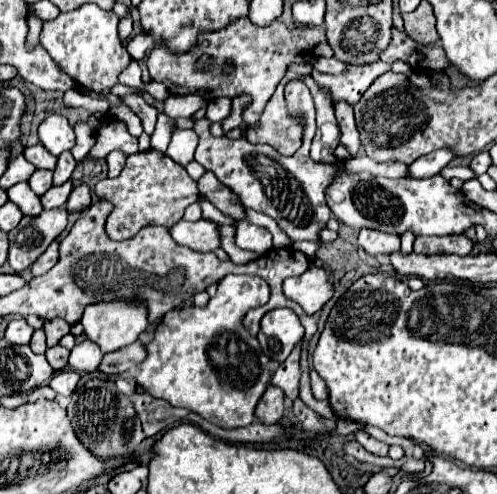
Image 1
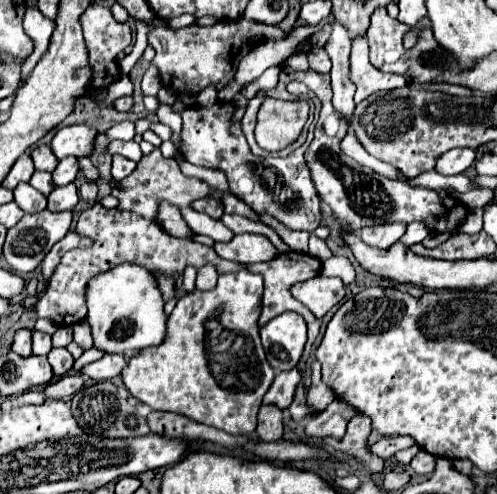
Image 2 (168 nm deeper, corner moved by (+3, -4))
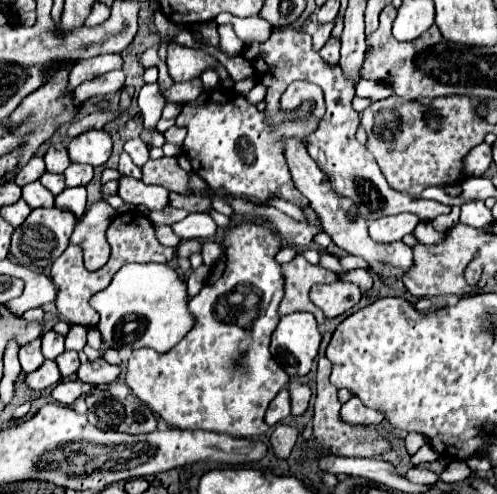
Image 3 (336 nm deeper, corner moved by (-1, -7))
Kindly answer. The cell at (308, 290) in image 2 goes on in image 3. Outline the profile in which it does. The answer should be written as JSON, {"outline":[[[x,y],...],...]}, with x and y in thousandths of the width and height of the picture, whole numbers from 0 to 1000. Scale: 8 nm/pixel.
{"outline":[[[668,571],[668,575],[640,575],[628,579],[624,607],[652,632],[656,644],[676,644],[704,628],[724,607],[724,583],[700,571]]]}

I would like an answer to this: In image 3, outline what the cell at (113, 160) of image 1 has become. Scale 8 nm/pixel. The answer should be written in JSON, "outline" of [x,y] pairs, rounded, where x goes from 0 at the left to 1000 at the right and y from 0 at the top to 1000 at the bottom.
{"outline":[[[245,308],[241,312],[241,332],[237,332],[237,348],[241,352],[254,352],[254,356],[266,356],[266,360],[282,360],[286,356],[286,348],[282,348],[282,340],[262,324],[262,316],[254,312],[254,308]]]}

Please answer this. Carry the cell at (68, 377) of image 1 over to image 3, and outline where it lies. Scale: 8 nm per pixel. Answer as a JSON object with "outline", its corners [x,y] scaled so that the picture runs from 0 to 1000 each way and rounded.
{"outline":[[[125,769],[109,781],[105,789],[105,806],[129,822],[141,822],[153,806],[161,806],[165,798],[181,794],[181,777],[169,777],[161,769]]]}

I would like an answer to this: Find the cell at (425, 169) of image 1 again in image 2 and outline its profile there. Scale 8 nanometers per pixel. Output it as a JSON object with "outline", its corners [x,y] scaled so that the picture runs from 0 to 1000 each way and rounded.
{"outline":[[[909,302],[901,310],[893,310],[893,318],[885,318],[877,346],[889,354],[922,354],[934,350],[954,326],[958,326],[962,306],[958,302]]]}

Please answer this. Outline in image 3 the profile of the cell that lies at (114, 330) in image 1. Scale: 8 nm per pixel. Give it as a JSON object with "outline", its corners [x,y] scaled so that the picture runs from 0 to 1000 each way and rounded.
{"outline":[[[249,534],[221,567],[217,583],[185,599],[181,615],[201,636],[197,668],[209,696],[233,709],[298,700],[314,713],[338,713],[390,656],[378,632],[374,575],[338,534]]]}

